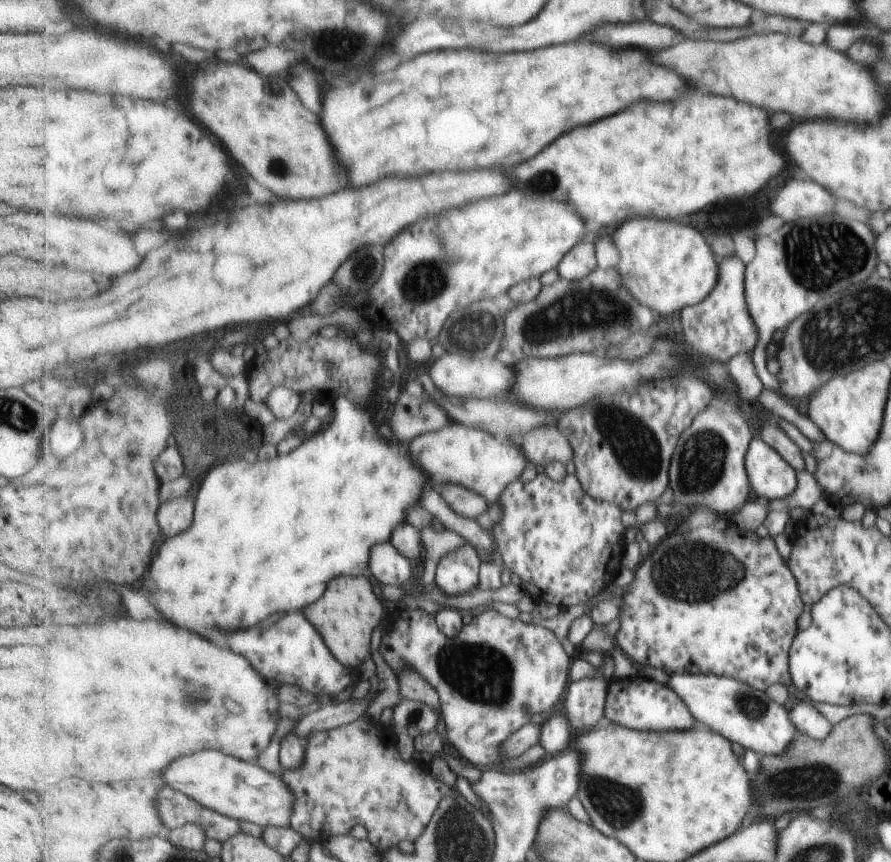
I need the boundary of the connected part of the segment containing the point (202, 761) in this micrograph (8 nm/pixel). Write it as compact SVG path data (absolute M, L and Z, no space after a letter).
M209 750L195 752L193 756L185 756L185 760L177 760L173 768L163 772L163 780L176 791L185 793L205 808L213 809L222 815L261 827L289 827L292 812L296 808L296 794L291 785L284 780L284 774L277 778L275 774L263 770L259 764L251 760L243 760L236 756Z

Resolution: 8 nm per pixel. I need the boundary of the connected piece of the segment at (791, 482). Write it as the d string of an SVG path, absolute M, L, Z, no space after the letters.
M759 437L753 438L744 456L745 470L754 494L771 501L785 498L795 488L794 468L781 457L776 449Z

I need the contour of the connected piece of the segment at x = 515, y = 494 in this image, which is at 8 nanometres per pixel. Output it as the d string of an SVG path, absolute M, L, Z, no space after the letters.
M569 464L573 472L564 479L556 480L545 472L528 483L516 480L508 484L500 496L502 517L491 530L494 540L499 547L503 564L517 574L527 596L535 604L547 602L555 604L562 610L589 602L601 590L613 585L619 572L619 544L621 558L625 554L623 542L627 542L627 528L623 523L623 510L615 503L593 498L582 486L576 475L576 464Z

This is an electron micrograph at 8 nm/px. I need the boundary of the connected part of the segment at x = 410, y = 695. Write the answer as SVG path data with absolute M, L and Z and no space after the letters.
M411 666L404 673L397 673L396 676L401 696L414 701L423 701L431 705L431 708L442 712L440 694Z

